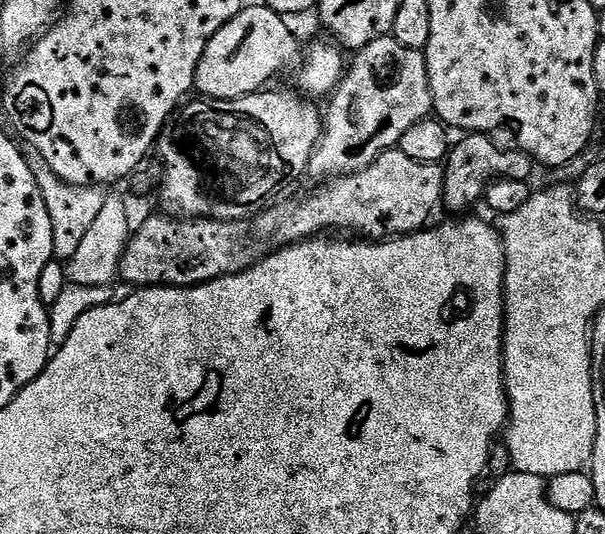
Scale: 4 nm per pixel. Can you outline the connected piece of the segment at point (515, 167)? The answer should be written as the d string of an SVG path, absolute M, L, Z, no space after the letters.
M466 133L461 143L454 145L449 151L447 161L444 163L445 183L443 184L444 209L461 210L457 212L469 212L476 202L480 203L485 197L485 191L489 189L490 182L502 177L520 182L529 182L532 179L535 163L528 154L522 150L510 148L504 150L496 146L494 140L487 134Z

